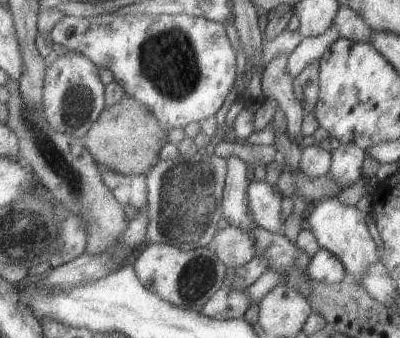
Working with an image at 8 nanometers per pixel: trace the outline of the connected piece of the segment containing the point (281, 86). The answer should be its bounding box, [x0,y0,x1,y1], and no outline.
[261,53,304,145]

